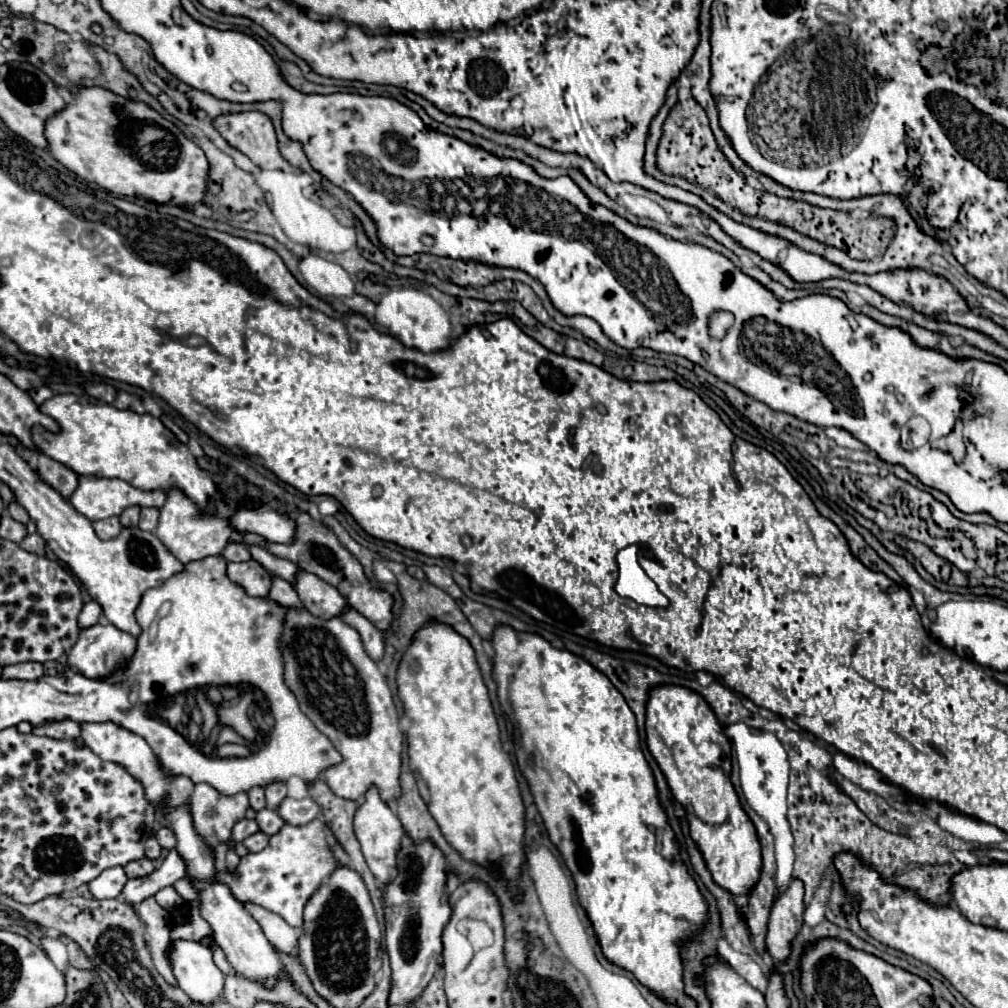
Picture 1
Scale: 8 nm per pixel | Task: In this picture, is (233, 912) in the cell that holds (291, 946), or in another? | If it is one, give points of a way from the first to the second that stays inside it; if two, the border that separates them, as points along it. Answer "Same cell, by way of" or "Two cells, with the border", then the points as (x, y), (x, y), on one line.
Two cells, with the border (245, 906), (249, 914), (257, 921), (257, 924), (261, 926), (261, 930), (263, 930), (267, 940), (271, 942), (280, 954)

